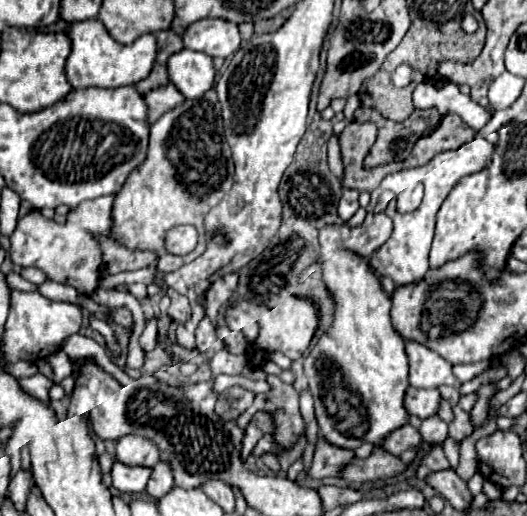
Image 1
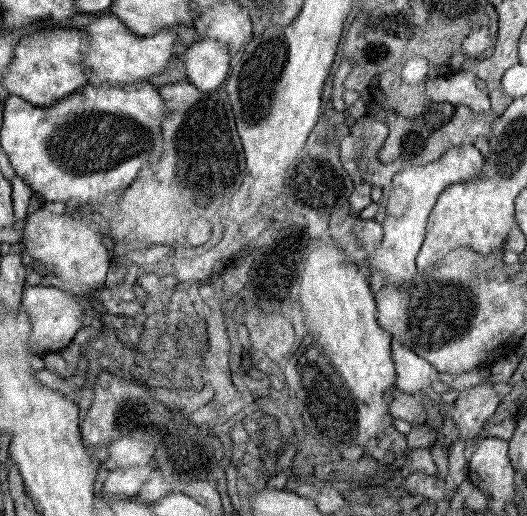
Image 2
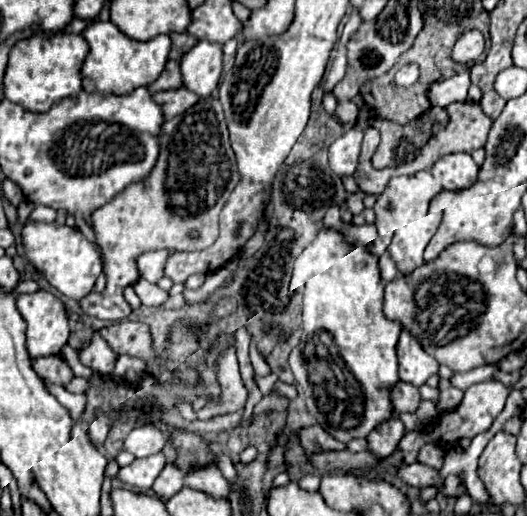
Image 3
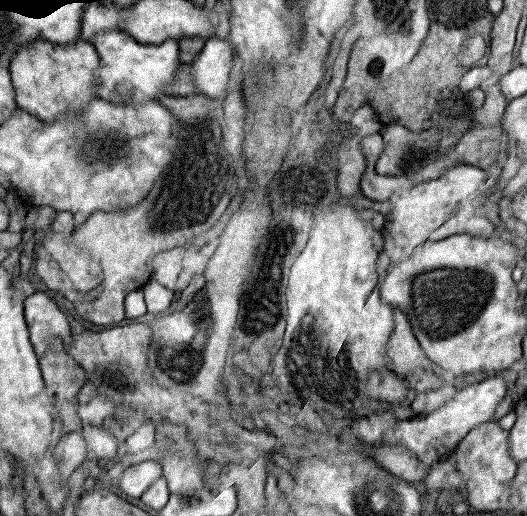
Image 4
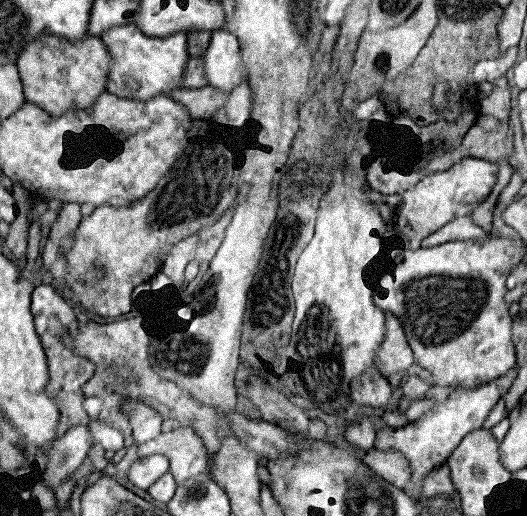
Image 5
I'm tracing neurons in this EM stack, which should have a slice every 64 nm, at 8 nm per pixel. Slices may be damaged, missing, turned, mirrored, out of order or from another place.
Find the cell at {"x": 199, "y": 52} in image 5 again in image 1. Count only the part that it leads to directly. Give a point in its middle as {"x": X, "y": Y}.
{"x": 168, "y": 44}

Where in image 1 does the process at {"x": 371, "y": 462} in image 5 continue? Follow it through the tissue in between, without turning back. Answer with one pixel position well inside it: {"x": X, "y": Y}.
{"x": 447, "y": 483}

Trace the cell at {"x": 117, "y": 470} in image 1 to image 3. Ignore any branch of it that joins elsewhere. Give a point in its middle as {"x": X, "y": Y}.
{"x": 141, "y": 474}

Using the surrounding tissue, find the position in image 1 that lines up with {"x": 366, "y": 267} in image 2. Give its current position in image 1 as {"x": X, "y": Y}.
{"x": 378, "y": 260}

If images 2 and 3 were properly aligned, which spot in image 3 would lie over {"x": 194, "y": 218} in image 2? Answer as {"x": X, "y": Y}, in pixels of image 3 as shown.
{"x": 186, "y": 222}

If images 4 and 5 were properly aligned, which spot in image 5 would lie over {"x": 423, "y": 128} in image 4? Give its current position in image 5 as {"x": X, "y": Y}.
{"x": 430, "y": 120}

